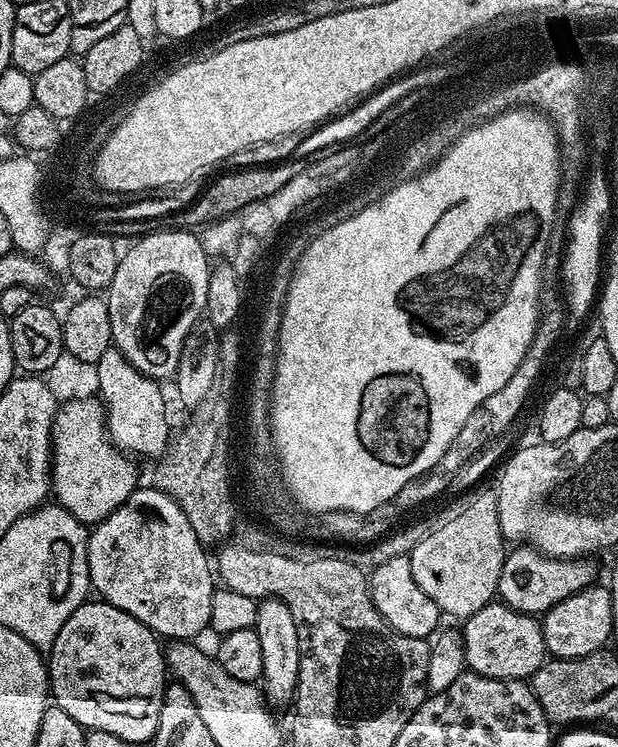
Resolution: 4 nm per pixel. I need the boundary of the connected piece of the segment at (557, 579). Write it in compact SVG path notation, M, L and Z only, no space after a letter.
M527 546L513 547L505 555L496 596L499 603L505 604L513 612L529 614L549 612L558 602L562 602L562 598L570 598L570 594L581 592L595 581L592 579L596 576L596 562L592 558L559 560Z

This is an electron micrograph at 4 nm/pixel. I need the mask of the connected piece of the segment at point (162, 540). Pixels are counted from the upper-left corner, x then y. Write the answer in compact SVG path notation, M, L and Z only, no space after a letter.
M155 486L137 487L105 520L88 533L88 578L99 599L126 610L138 622L172 642L188 642L211 625L210 602L214 591L214 568L205 545L194 534L184 511Z

